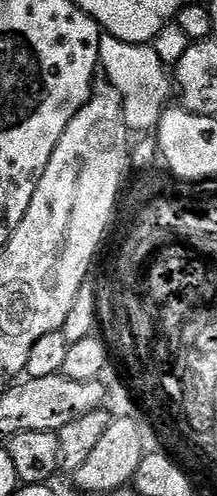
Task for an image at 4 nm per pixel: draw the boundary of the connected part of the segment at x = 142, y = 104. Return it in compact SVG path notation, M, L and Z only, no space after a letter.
M103 34L100 41L100 71L105 82L110 83L116 89L116 93L122 98L122 108L126 118L127 128L131 132L150 133L157 128L162 119L162 112L167 110L166 98L172 95L172 79L166 75L166 67L162 59L153 51L153 46L145 43L129 43L120 41L116 37Z

